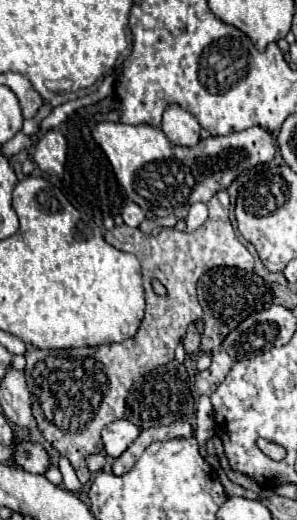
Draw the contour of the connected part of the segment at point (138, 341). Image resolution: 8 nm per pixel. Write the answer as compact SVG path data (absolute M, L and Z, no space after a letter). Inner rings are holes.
M220 190L210 202L208 202L208 220L192 234L180 232L180 230L160 230L158 236L152 234L142 234L138 228L130 228L126 224L114 226L104 234L106 242L110 242L114 248L122 252L134 254L140 264L142 264L142 276L144 276L144 290L146 290L146 316L138 328L138 332L118 344L104 344L104 346L86 346L86 348L68 348L68 350L40 350L28 346L26 350L26 382L30 388L30 398L32 398L32 414L38 422L38 430L42 436L62 454L70 460L70 464L76 470L76 476L82 484L90 480L90 470L84 464L84 458L90 454L98 454L102 450L102 428L114 422L116 418L124 418L126 410L126 396L132 388L132 384L142 376L148 374L150 370L164 366L166 362L174 360L174 348L180 344L180 340L186 334L186 328L190 322L196 322L202 318L202 306L198 304L196 298L196 282L204 272L208 272L214 266L238 266L244 270L254 268L254 258L248 252L248 248L236 238L234 228L230 224L230 196L226 190ZM158 278L166 290L168 296L162 300L162 296L154 294L150 288L150 280ZM144 354L144 366L140 366L138 358Z

